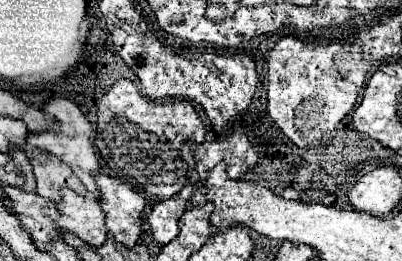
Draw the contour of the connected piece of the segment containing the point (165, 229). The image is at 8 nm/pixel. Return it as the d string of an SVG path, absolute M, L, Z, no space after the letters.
M162 199L152 207L148 215L148 223L154 239L160 245L170 243L178 235L178 219L182 217L184 211L186 211L186 201L182 199L174 199L174 201Z

